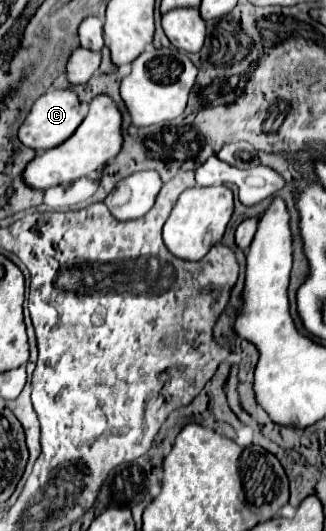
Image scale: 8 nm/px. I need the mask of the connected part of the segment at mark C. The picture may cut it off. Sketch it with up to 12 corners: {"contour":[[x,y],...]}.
{"contour":[[70,89],[46,91],[18,129],[18,139],[46,151],[82,123]]}

